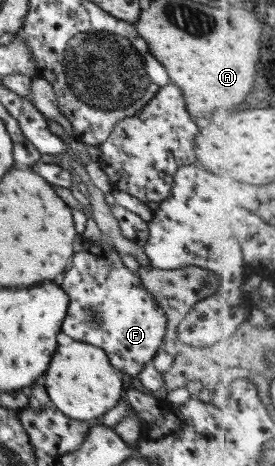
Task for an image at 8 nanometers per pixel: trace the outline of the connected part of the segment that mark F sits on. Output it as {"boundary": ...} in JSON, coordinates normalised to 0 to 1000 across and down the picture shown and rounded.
{"boundary":[[[371,502],[364,515],[335,519],[360,528],[360,543],[349,545],[353,526],[269,541],[258,575],[215,612],[247,635],[222,708],[280,734],[375,751],[404,785],[462,807],[498,809],[589,738],[604,682],[556,637],[513,618],[495,584],[447,571],[440,545],[418,539],[404,519]]]}

